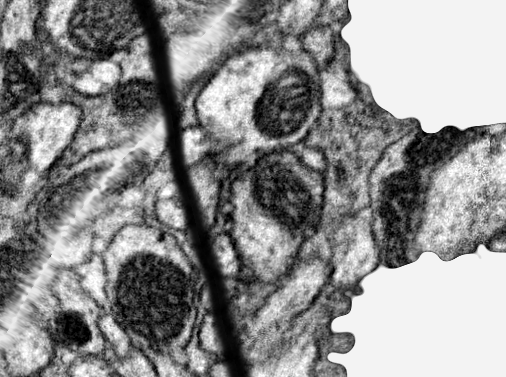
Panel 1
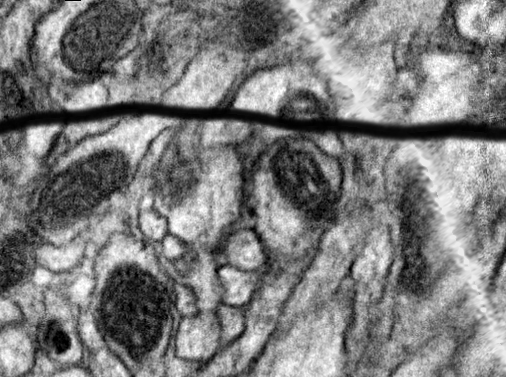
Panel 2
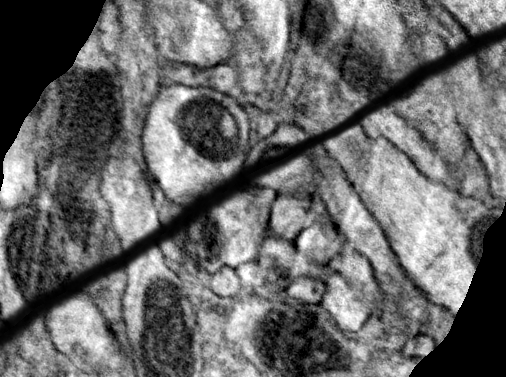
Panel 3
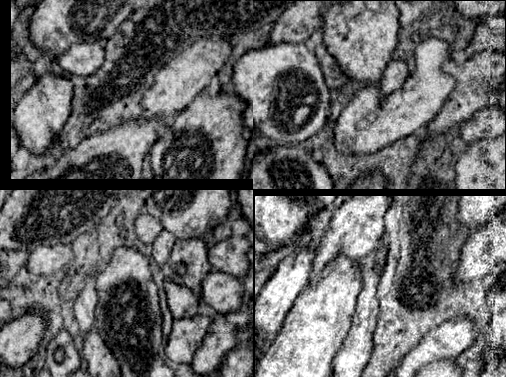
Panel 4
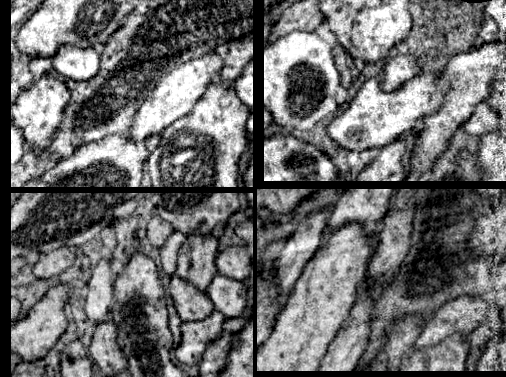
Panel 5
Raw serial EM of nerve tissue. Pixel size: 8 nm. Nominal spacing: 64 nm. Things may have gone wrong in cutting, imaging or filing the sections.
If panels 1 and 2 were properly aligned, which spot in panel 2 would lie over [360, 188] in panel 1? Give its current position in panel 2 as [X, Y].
[376, 180]

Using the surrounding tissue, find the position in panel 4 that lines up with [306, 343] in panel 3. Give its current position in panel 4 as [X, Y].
[136, 325]

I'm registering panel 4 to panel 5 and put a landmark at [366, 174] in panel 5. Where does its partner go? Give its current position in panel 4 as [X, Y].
[353, 183]

